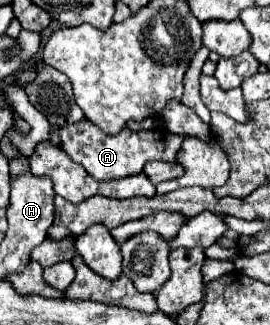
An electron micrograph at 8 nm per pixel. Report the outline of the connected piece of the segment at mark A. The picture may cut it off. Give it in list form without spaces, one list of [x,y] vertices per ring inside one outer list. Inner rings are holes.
[[[84,118],[80,124],[70,124],[60,130],[62,138],[62,150],[78,164],[86,168],[90,176],[96,180],[116,180],[126,178],[132,174],[140,174],[144,164],[150,160],[162,160],[162,162],[178,162],[176,154],[182,146],[180,136],[164,130],[164,128],[152,128],[152,130],[140,130],[130,132],[130,128],[122,128],[116,136],[104,136],[96,124],[92,124],[88,118]]]

